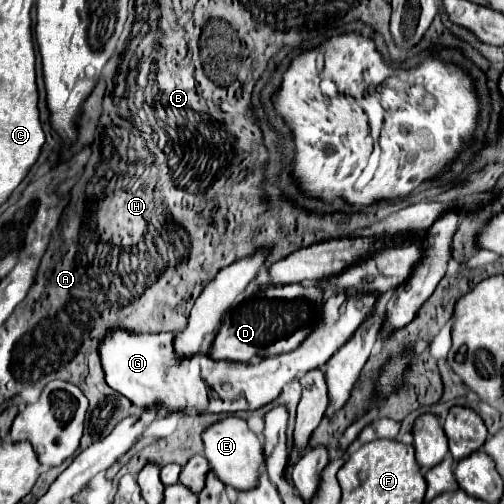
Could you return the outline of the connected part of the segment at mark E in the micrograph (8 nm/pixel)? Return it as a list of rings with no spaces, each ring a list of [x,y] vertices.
[[[225,417],[223,421],[217,421],[209,425],[201,433],[203,445],[205,445],[205,457],[209,461],[209,467],[215,471],[215,475],[229,487],[237,491],[247,491],[247,487],[255,487],[257,483],[257,471],[261,471],[263,455],[261,455],[261,441],[259,437],[247,427],[245,419],[239,417]]]

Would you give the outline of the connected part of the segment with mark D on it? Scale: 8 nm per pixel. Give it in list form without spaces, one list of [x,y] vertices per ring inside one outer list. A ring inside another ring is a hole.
[[[275,285],[261,289],[235,305],[223,319],[215,339],[211,343],[209,357],[211,359],[227,359],[227,361],[251,361],[253,357],[269,357],[285,351],[293,351],[305,335],[319,323],[321,319],[321,291],[313,285]]]

